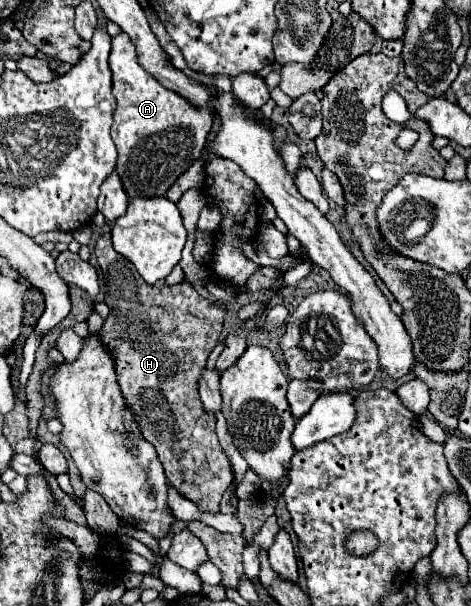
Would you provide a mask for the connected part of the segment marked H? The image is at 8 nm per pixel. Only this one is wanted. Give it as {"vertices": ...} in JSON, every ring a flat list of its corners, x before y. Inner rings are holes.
{"vertices":[[110,233,100,236,95,252,107,286,105,304,111,308,111,314,101,328,101,336,111,346,117,364,117,380,121,384,125,402,129,404,129,408,133,408,133,412,137,412,137,424,141,426,141,430,145,430,145,438,157,448,169,484,175,486,179,492,185,492,187,498,193,500,203,512,215,514,219,512,219,502,225,490,233,482,233,474,229,468,229,460,225,458,217,442,215,418,213,414,205,414,199,400,197,384,223,328,225,306,213,304,207,298,199,296,189,282,181,282,171,287,166,285,164,280,145,284,133,264,129,264,129,260,115,252]]}

